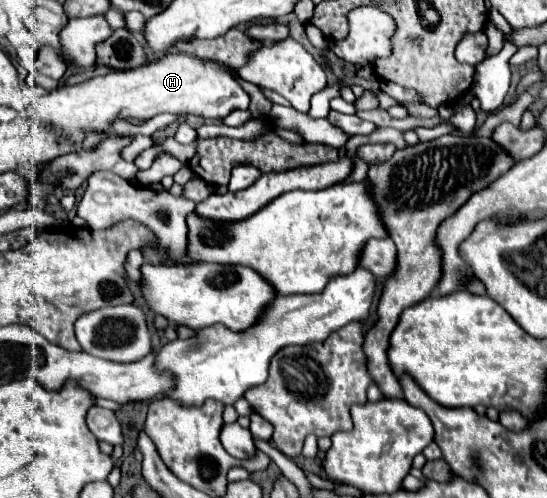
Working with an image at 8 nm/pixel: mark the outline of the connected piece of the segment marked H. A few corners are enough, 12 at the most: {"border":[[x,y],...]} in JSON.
{"border":[[170,50],[34,100],[60,134],[248,110],[234,68]]}

